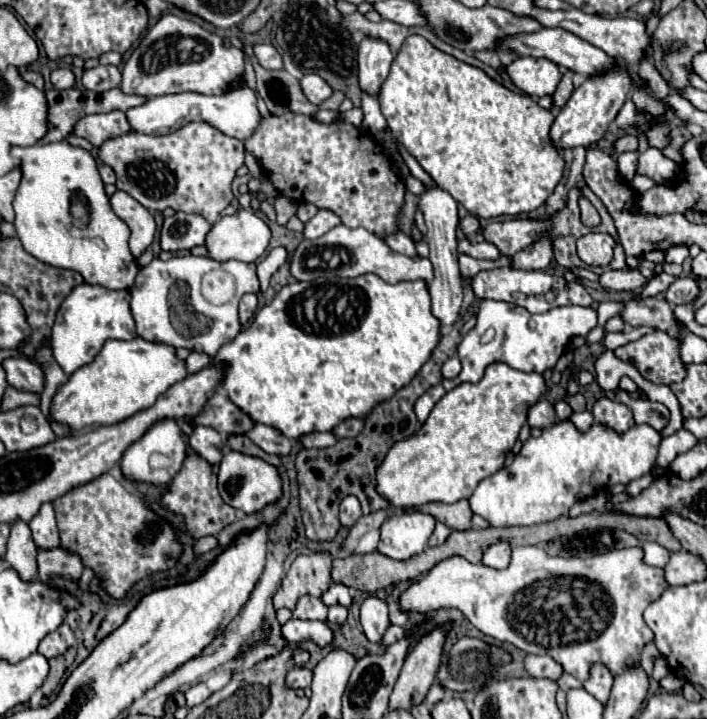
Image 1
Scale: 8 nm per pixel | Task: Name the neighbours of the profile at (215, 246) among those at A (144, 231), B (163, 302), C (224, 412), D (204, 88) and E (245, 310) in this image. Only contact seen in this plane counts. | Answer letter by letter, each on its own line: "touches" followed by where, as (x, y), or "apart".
A: apart
B: touches (230, 260)
C: apart
D: apart
E: apart

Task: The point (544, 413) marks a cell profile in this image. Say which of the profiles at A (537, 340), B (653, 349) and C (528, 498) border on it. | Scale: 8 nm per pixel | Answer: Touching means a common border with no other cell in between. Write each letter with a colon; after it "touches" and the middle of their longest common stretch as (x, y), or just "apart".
A: apart
B: apart
C: touches (549, 427)

